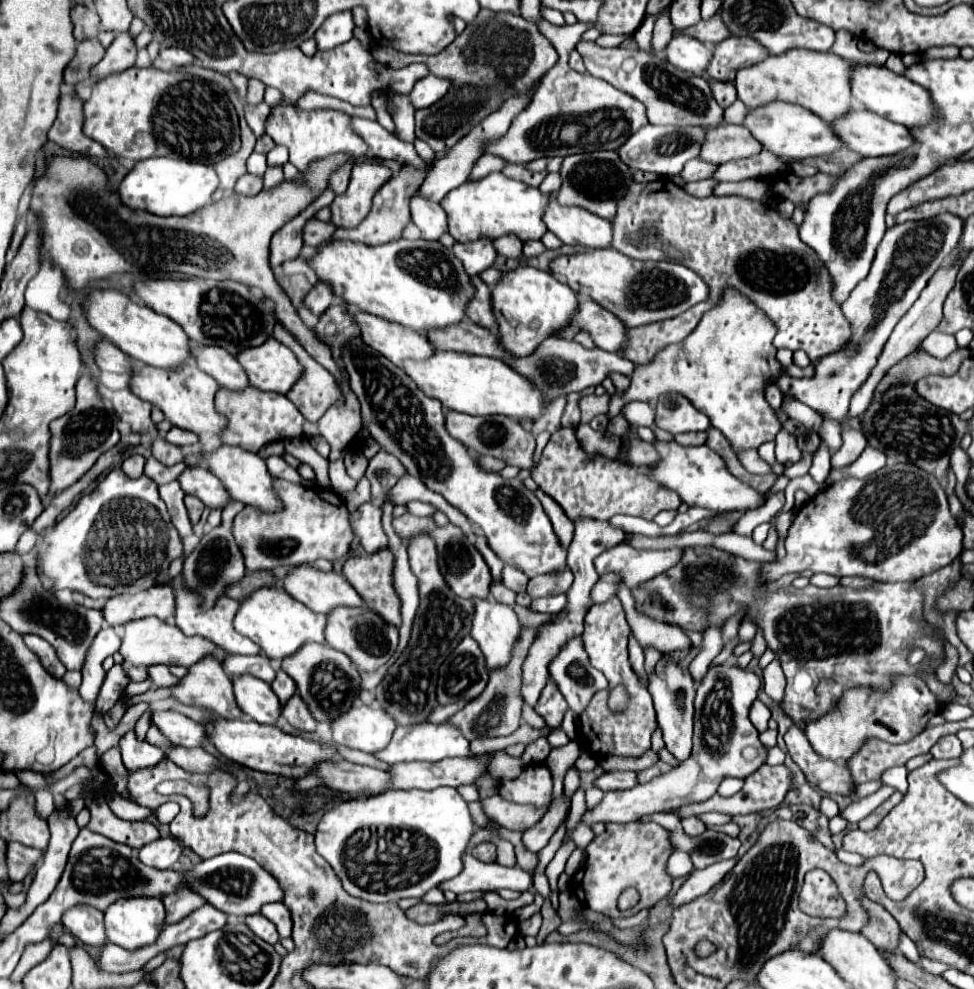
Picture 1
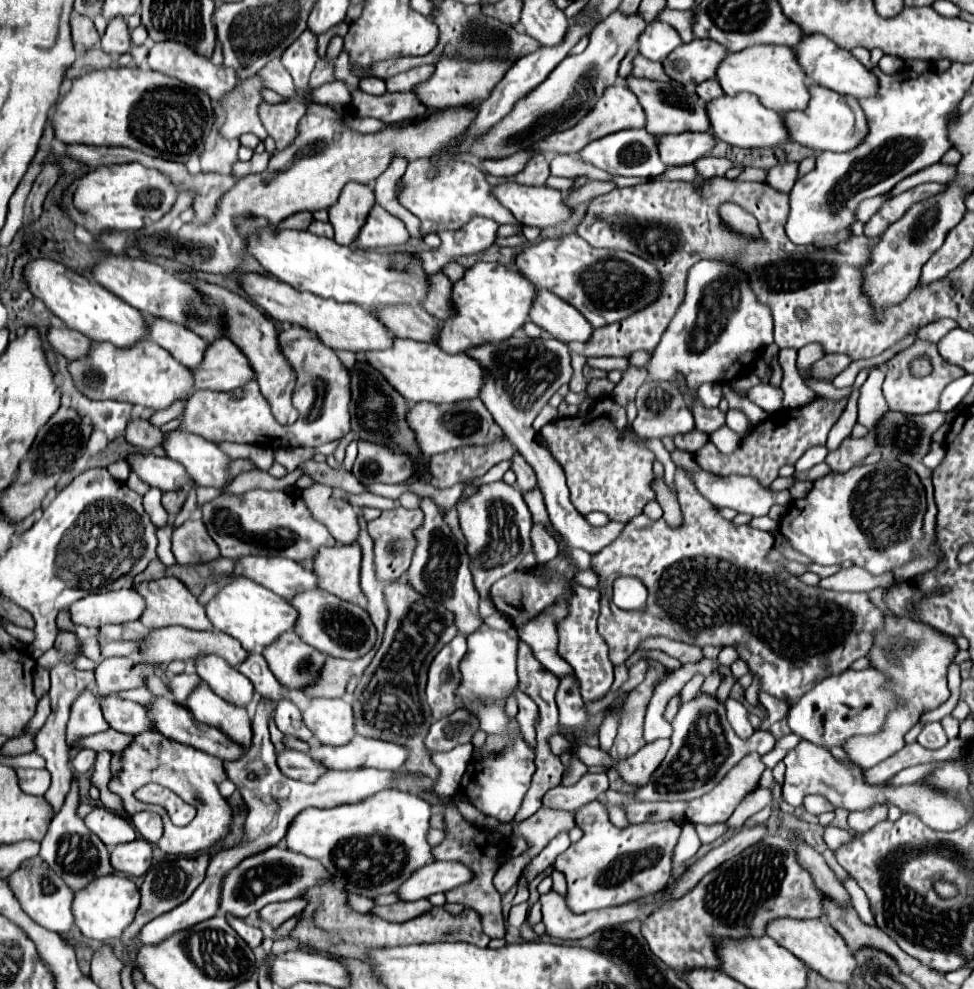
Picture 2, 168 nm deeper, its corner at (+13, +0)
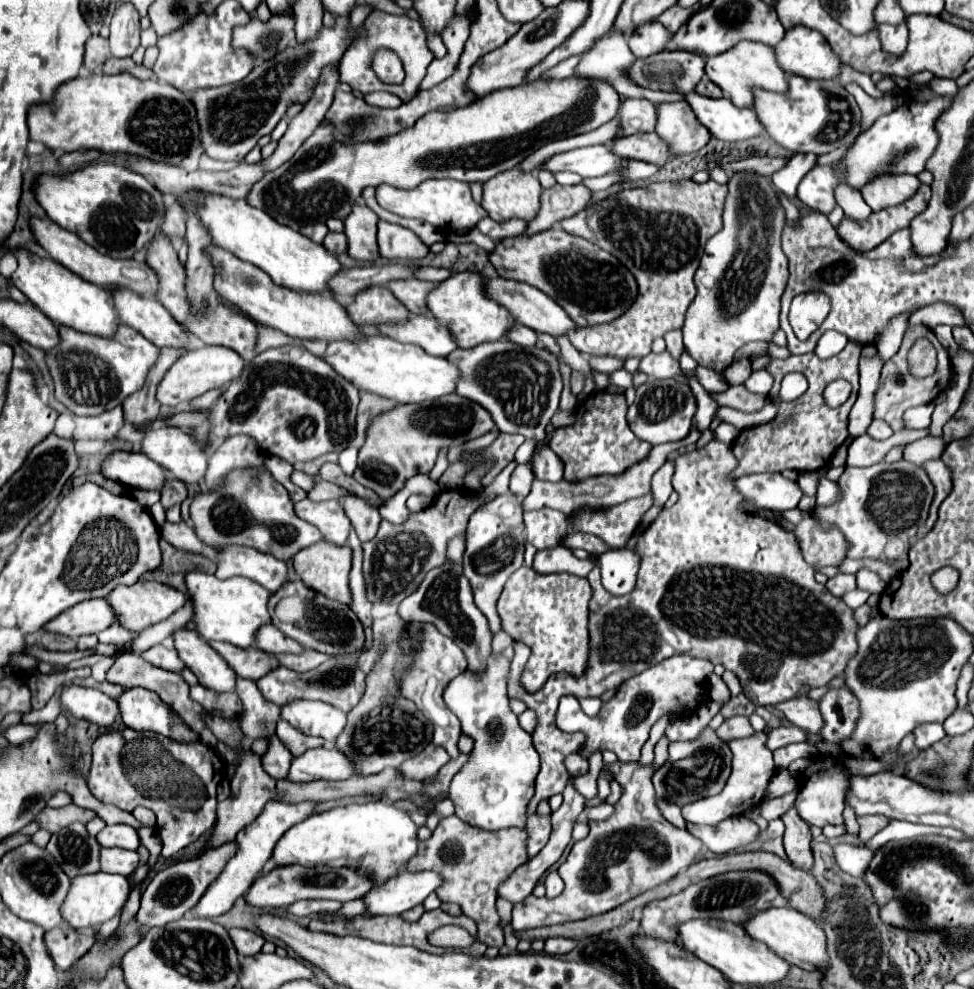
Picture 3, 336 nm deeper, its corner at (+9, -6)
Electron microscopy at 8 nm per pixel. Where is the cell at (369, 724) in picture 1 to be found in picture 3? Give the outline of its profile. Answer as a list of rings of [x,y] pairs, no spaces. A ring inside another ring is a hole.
[[[295,700],[281,708],[281,718],[303,734],[323,738],[325,746],[333,748],[337,736],[345,728],[347,714],[325,702]]]

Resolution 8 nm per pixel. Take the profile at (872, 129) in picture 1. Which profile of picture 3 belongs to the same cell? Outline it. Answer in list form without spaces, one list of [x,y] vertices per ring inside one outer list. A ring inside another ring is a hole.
[[[791,76],[787,94],[755,90],[755,112],[767,134],[791,152],[827,154],[851,144],[861,132],[861,110],[855,98],[833,80],[807,80]]]

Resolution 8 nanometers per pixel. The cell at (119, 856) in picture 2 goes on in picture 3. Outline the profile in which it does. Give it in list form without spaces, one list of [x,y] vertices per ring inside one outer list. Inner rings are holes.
[[[103,848],[101,850],[101,870],[131,876],[139,866],[139,854],[123,848]]]

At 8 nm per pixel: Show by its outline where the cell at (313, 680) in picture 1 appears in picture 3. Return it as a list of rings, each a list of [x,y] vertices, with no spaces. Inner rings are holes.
[[[265,626],[257,632],[257,648],[271,656],[279,654],[303,654],[303,646],[297,644],[295,640],[287,638],[285,634],[279,632],[277,626]]]

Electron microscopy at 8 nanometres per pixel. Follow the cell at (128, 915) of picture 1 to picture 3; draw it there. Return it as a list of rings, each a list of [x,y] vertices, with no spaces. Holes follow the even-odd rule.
[[[95,872],[89,876],[77,876],[71,882],[69,896],[65,898],[65,902],[61,906],[61,914],[73,928],[97,928],[121,912],[121,908],[129,900],[129,892],[131,892],[129,878],[125,878],[121,874]]]

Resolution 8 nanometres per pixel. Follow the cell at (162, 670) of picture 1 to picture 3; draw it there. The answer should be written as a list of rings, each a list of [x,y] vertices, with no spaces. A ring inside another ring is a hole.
[[[191,686],[191,700],[201,704],[205,712],[225,718],[237,715],[242,709],[242,704],[236,693],[217,694],[203,686]]]

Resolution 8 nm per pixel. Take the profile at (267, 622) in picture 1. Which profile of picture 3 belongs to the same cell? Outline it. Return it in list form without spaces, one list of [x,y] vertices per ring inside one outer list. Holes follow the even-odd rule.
[[[191,572],[187,574],[185,582],[195,608],[193,620],[197,622],[197,628],[205,640],[223,640],[239,648],[249,648],[255,642],[257,630],[271,624],[271,616],[267,610],[271,594],[249,578],[219,580],[211,574]]]

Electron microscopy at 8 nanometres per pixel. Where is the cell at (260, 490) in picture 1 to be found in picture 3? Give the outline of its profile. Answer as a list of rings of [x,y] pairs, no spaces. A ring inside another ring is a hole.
[[[159,426],[145,432],[143,454],[167,468],[185,484],[199,484],[207,468],[207,452],[181,428]]]

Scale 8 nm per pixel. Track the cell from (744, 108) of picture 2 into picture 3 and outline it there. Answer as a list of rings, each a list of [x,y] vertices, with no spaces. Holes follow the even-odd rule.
[[[689,92],[685,100],[691,104],[699,122],[723,142],[743,142],[765,134],[763,124],[751,108],[737,108],[727,98],[705,98],[697,92]]]

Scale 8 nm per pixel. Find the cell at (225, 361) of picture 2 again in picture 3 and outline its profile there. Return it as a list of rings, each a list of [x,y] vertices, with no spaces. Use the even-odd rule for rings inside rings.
[[[203,346],[199,350],[191,350],[191,352],[183,354],[167,370],[165,378],[159,384],[157,400],[161,402],[163,408],[175,408],[179,402],[189,402],[189,400],[205,394],[207,390],[229,386],[233,380],[237,380],[241,376],[243,368],[245,368],[243,358],[237,352],[233,352],[231,348],[225,348],[225,346]]]

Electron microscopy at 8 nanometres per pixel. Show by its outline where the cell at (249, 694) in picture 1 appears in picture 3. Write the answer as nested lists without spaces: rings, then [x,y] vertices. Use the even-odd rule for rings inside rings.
[[[177,630],[173,634],[175,648],[185,666],[197,676],[199,684],[213,692],[235,692],[237,674],[213,648],[197,636],[197,632]]]

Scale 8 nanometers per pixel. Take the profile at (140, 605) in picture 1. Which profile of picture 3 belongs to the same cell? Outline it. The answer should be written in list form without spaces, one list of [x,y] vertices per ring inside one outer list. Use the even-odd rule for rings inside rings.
[[[97,598],[85,600],[67,612],[61,612],[61,616],[45,624],[45,630],[69,638],[79,638],[83,634],[99,634],[113,622],[117,622],[117,614],[109,608],[109,602],[105,598]]]

